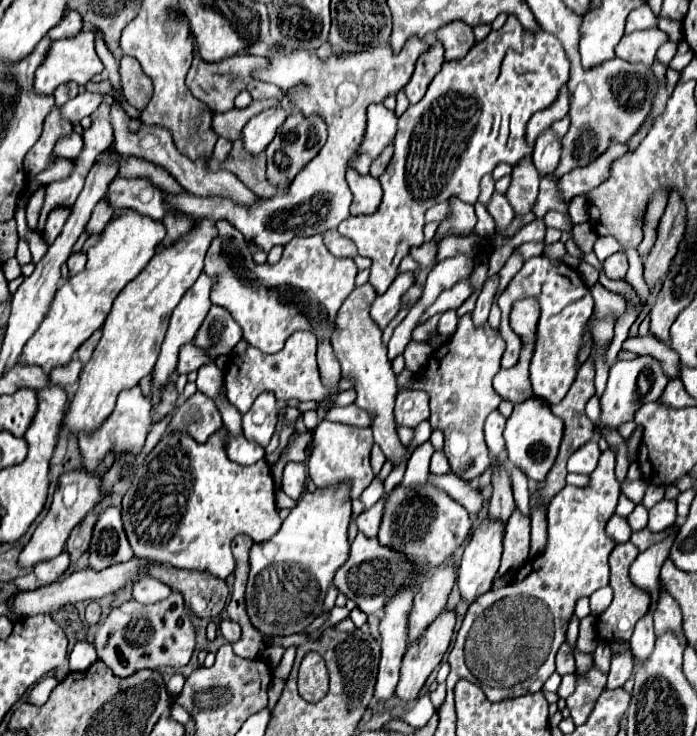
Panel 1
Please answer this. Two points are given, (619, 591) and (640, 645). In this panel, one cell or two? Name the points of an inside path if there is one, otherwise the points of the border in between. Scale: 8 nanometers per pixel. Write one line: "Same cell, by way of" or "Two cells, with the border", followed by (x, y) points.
Two cells, with the border (629, 643), (635, 625), (642, 619), (642, 616), (645, 616), (650, 611)

